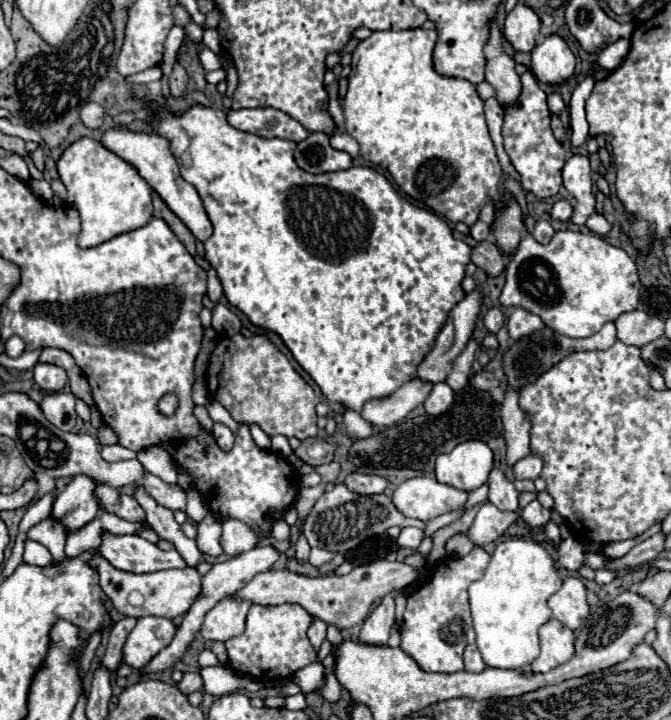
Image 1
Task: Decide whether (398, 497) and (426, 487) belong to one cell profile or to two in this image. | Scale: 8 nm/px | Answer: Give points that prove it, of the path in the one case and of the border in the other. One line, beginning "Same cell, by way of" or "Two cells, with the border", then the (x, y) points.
Same cell, by way of (412, 487)

